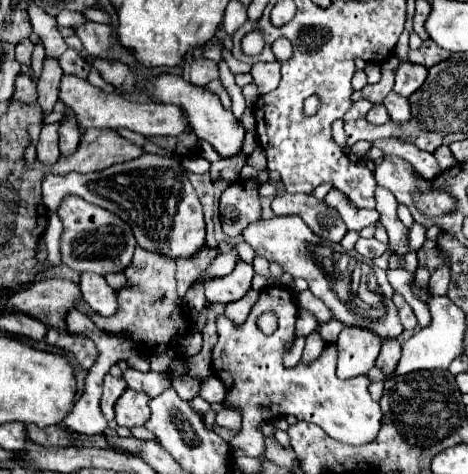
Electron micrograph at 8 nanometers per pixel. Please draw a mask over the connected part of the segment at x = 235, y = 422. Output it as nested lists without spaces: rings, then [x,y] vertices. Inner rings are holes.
[[[222,409],[222,411],[216,413],[216,425],[238,431],[238,429],[242,427],[242,419],[240,419],[238,413],[234,413],[232,409]]]

